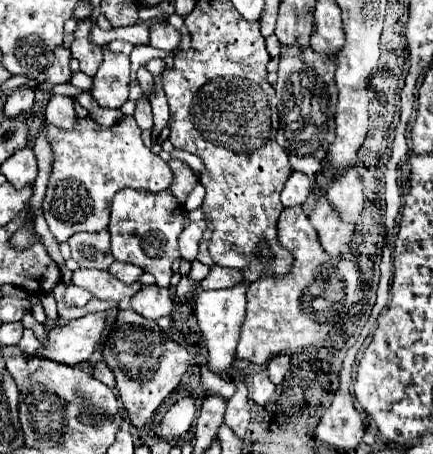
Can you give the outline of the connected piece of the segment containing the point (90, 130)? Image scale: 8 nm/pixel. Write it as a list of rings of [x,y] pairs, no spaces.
[[[91,117],[79,119],[77,129],[67,135],[61,129],[49,125],[49,143],[53,145],[55,159],[53,159],[53,173],[47,185],[43,211],[45,211],[47,225],[57,241],[67,241],[71,235],[81,233],[81,231],[95,233],[95,231],[107,229],[111,199],[119,189],[133,187],[133,189],[163,191],[163,189],[169,189],[173,181],[171,167],[159,155],[155,155],[149,147],[145,147],[145,143],[141,141],[141,129],[137,129],[137,123],[133,117],[123,117],[113,127],[99,127],[99,123],[93,121]]]

